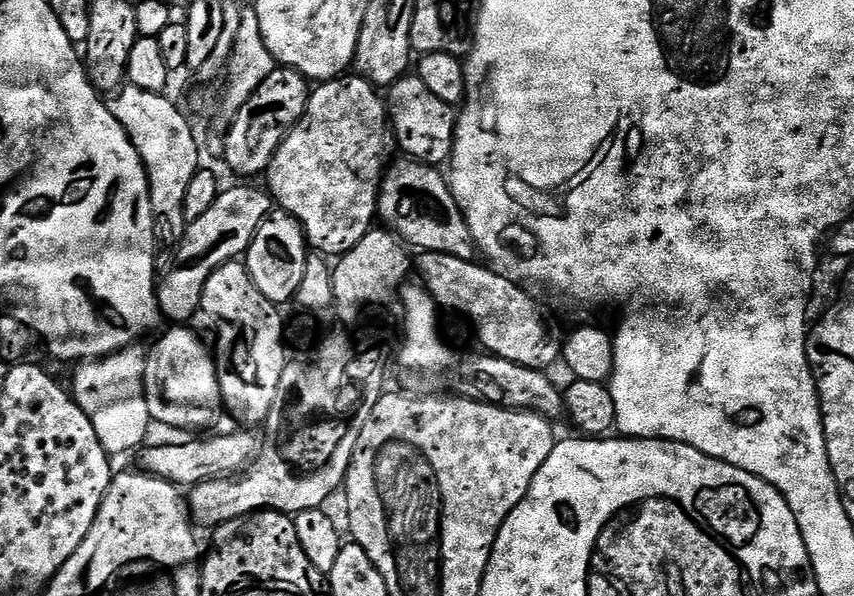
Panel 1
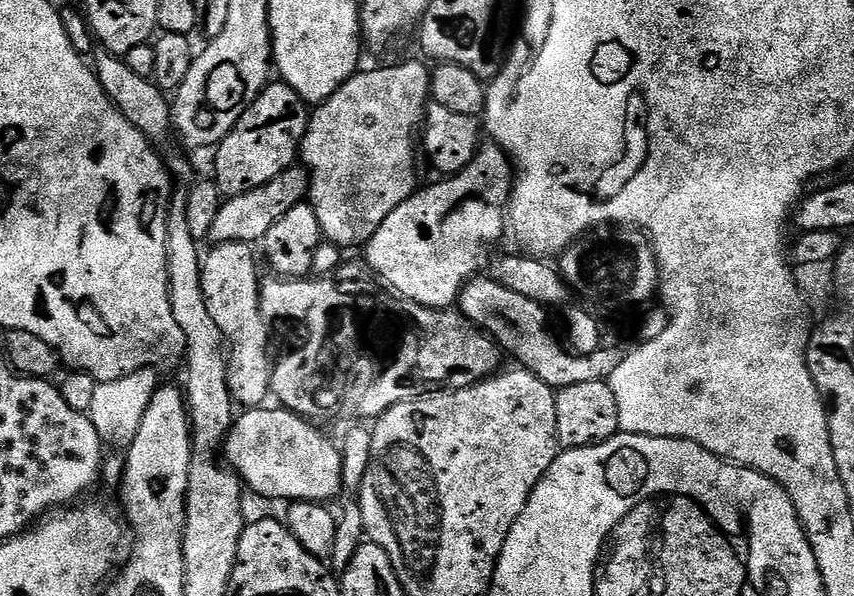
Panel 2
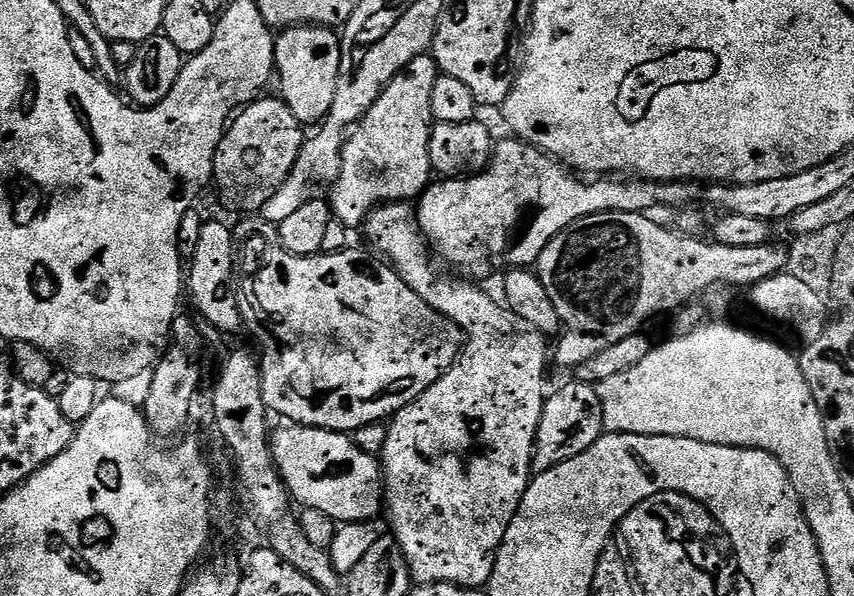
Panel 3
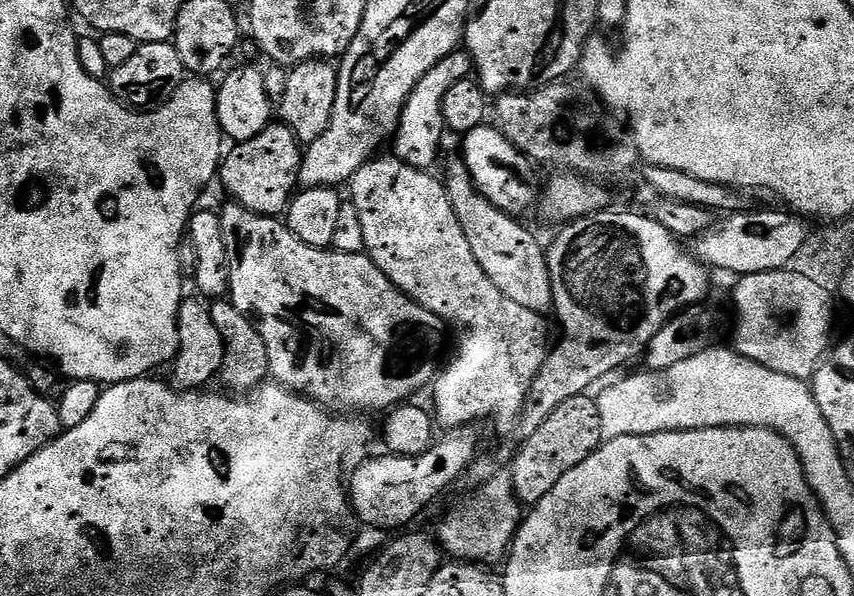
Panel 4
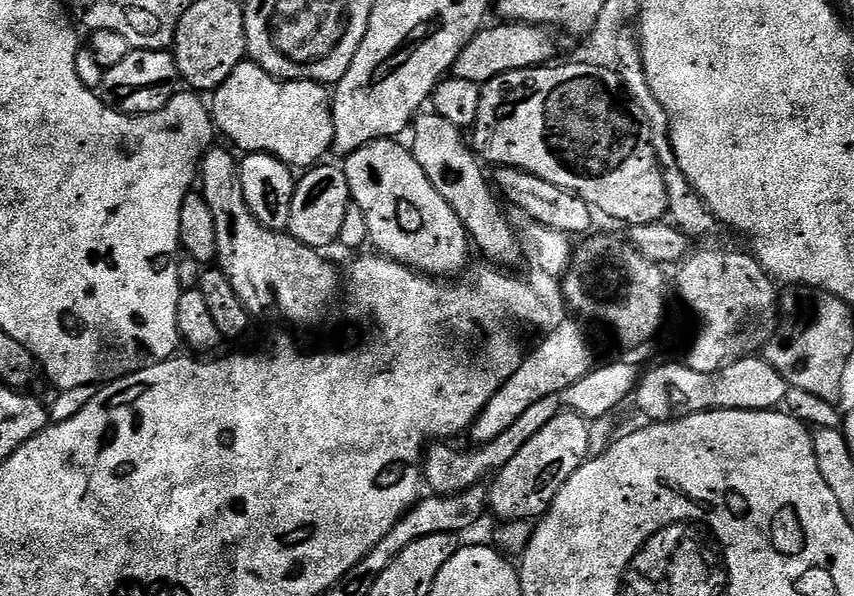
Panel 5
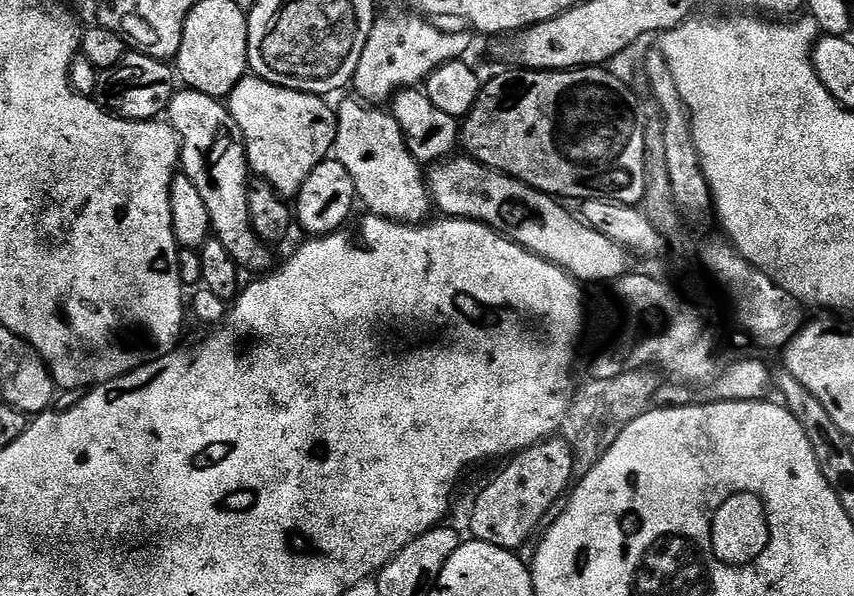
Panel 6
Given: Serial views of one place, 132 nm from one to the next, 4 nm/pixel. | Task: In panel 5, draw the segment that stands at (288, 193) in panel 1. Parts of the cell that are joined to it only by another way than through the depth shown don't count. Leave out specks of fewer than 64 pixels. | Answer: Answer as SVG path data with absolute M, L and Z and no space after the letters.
M500 22L504 24L496 24L481 28L480 33L469 42L464 48L462 54L458 54L458 58L452 64L451 75L460 78L466 78L475 84L483 86L487 80L492 80L498 74L509 72L510 70L522 70L523 68L534 68L544 66L549 63L548 60L556 52L556 44L552 41L552 36L547 27L529 24L527 22Z

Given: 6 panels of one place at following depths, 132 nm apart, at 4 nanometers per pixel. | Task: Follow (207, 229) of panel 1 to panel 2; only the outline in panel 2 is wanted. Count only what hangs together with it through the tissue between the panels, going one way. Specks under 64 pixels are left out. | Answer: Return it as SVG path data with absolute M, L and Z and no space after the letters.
M293 166L287 168L282 174L278 174L278 178L270 178L270 182L266 182L246 194L238 194L225 199L221 203L217 217L214 218L207 239L213 245L263 241L270 226L274 226L274 222L278 222L278 218L282 218L282 214L286 214L286 210L294 210L294 206L305 203L309 179L310 177L303 167Z

